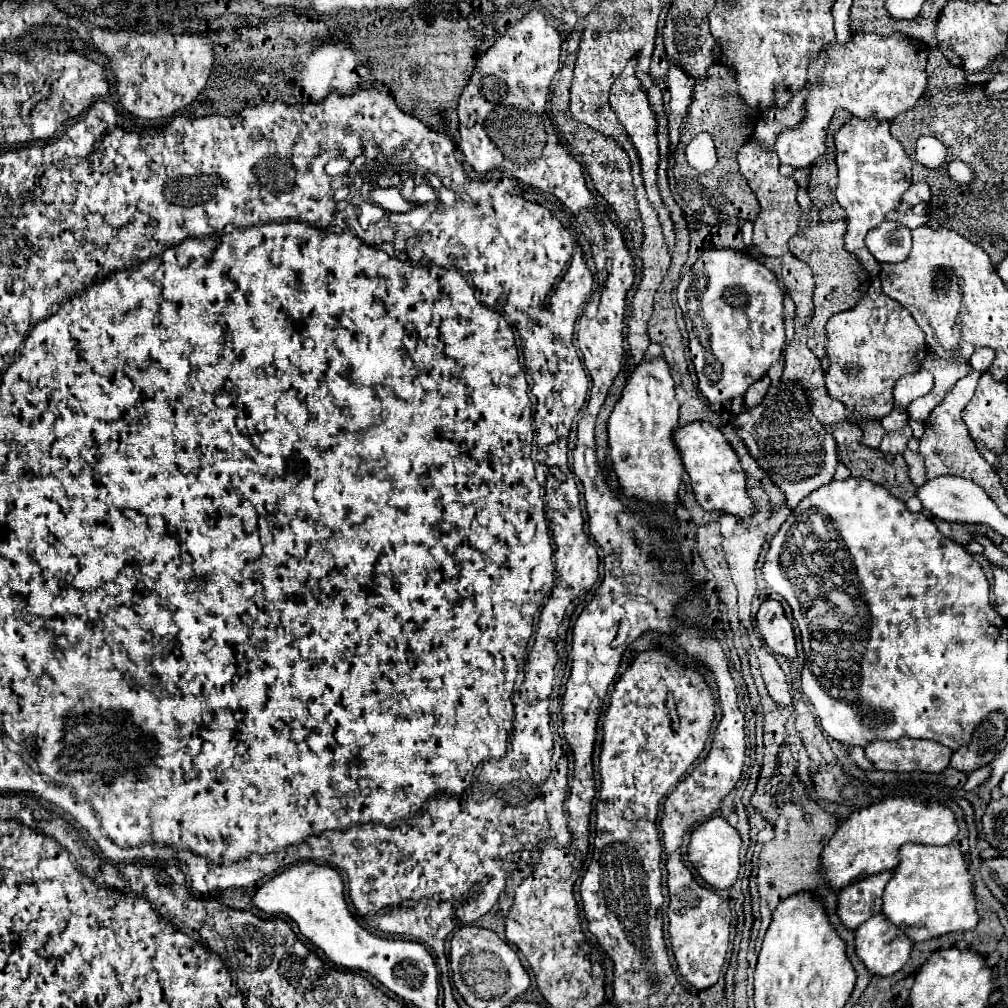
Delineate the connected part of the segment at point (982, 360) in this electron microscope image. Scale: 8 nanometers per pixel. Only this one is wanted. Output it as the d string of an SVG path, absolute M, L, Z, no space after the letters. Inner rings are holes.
M988 347L976 351L976 355L972 355L972 359L970 359L970 365L976 367L978 371L984 371L984 367L988 367L988 363L992 363L992 349L988 349Z

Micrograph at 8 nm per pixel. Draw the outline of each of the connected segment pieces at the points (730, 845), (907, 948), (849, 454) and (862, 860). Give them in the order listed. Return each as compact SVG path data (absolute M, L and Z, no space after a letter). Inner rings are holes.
M712 817L712 819L704 821L702 825L698 825L692 831L690 847L688 847L688 859L696 867L698 875L708 885L722 891L722 889L732 887L736 877L738 877L738 871L740 871L740 847L742 847L742 839L740 839L738 831L724 817Z
M882 913L862 923L856 931L856 953L874 975L894 975L910 959L914 941Z
M844 421L844 423L838 423L838 425L832 425L834 433L832 437L836 439L836 445L838 445L838 459L840 463L844 463L852 477L866 477L866 479L872 479L874 483L880 483L882 487L890 489L892 495L896 495L898 499L906 501L910 499L914 493L916 493L916 487L908 481L908 465L904 461L904 457L900 455L900 461L886 461L884 455L878 451L878 449L870 449L870 447L864 447L858 439L862 437L862 431L860 427Z
M890 797L854 811L844 823L840 823L836 835L822 851L822 873L826 875L828 887L840 891L850 883L864 879L864 875L894 869L900 863L898 849L908 841L924 845L948 845L956 839L956 835L956 815L948 807L916 797Z

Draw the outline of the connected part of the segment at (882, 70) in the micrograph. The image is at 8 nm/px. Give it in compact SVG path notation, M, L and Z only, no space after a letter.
M904 33L890 35L888 39L884 39L884 37L880 37L880 35L852 35L850 43L848 43L848 45L844 45L844 47L836 47L836 43L830 43L830 45L826 47L826 51L822 51L822 53L820 53L820 57L818 57L816 61L812 61L812 67L808 69L808 83L810 83L812 87L810 87L810 95L808 95L808 99L806 99L806 119L804 119L804 123L802 123L800 127L792 129L792 131L784 131L784 135L780 135L780 139L776 141L776 151L778 151L780 163L782 163L782 165L800 167L800 169L802 169L802 167L810 167L810 165L814 163L814 159L816 159L818 155L822 155L822 153L824 153L826 133L828 133L830 119L832 119L832 115L834 115L834 111L836 111L836 109L846 109L846 111L850 111L852 115L858 115L860 119L876 117L876 119L880 119L880 121L892 121L896 115L902 115L902 113L910 111L910 109L916 105L916 101L924 95L924 91L926 91L926 61L928 61L928 51L930 51L930 47L928 47L926 43L920 43L920 41L916 41L916 39L912 39L912 37L904 35Z

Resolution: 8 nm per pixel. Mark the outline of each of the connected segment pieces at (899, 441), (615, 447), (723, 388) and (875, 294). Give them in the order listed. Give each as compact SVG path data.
M910 425L898 429L898 431L890 431L884 435L882 439L882 445L880 445L880 451L882 453L890 453L890 455L896 455L896 453L904 453L906 451L906 443L912 439L912 429Z
M654 357L644 359L630 375L622 397L608 419L610 455L622 491L628 497L638 497L652 505L666 503L670 515L674 515L680 481L684 477L680 451L672 439L672 433L678 427L678 407L680 403L674 397L670 365L662 357Z
M730 247L704 251L690 271L680 279L676 295L686 317L692 363L698 373L698 387L710 403L722 403L744 395L746 389L756 383L774 361L782 357L782 349L786 345L782 307L784 291L778 285L776 275L750 255Z
M874 279L866 297L854 309L836 313L826 323L826 355L830 361L830 367L826 371L828 395L842 401L850 411L856 411L862 417L882 419L894 407L892 387L902 375L916 373L926 353L928 349L924 343L924 331L920 331L920 325L912 319L912 315L908 315L908 311L904 311L904 307L900 307L894 299L888 299L880 289L880 281Z

